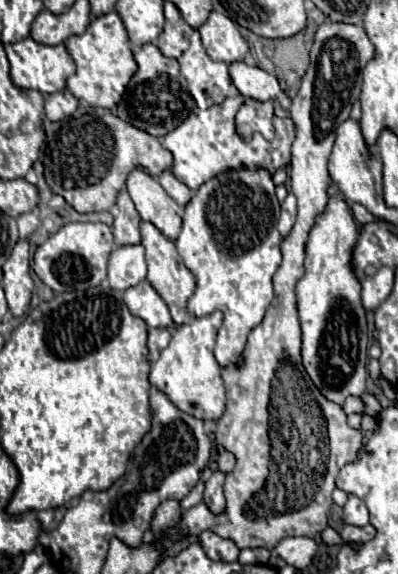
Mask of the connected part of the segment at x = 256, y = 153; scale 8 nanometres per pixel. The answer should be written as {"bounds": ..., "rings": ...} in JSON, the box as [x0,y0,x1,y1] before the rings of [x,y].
{"bounds":[162,97,294,191],"rings":[[[230,97],[219,105],[210,105],[206,109],[197,107],[192,109],[190,117],[182,121],[174,131],[170,131],[166,137],[162,137],[162,145],[174,155],[174,165],[172,173],[178,181],[188,185],[192,191],[196,191],[204,181],[210,177],[226,171],[226,169],[236,169],[236,167],[256,167],[256,165],[266,165],[270,173],[274,173],[280,167],[286,167],[290,161],[290,145],[294,141],[294,123],[290,117],[274,117],[274,127],[276,135],[272,141],[264,139],[262,135],[254,135],[252,141],[242,141],[234,133],[234,115],[238,107],[242,105],[242,97]]]}

